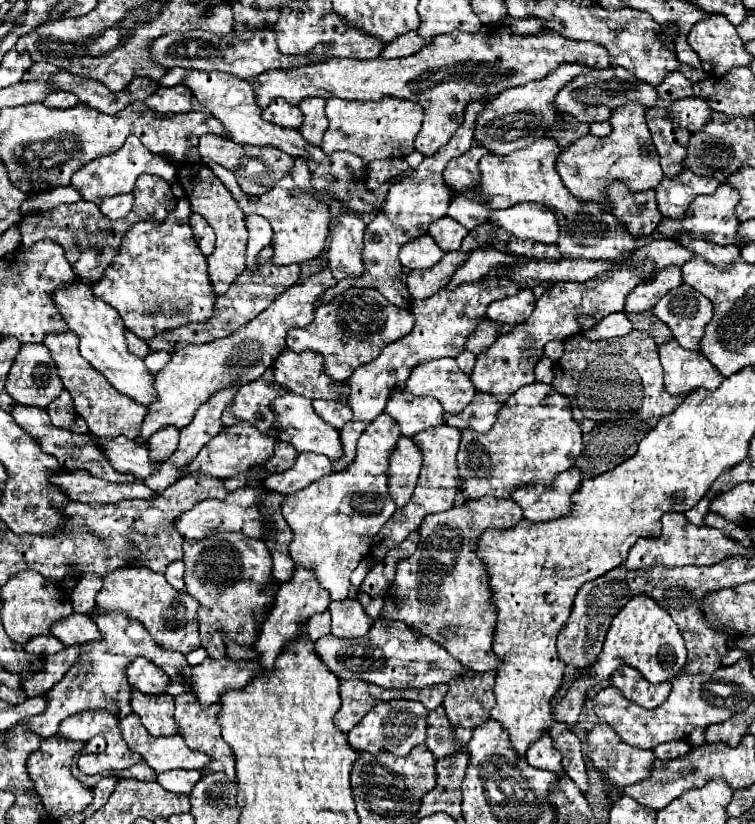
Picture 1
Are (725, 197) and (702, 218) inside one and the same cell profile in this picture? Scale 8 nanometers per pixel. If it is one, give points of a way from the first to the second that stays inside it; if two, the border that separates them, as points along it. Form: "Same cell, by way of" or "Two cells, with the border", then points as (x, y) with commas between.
Same cell, by way of (712, 205)

